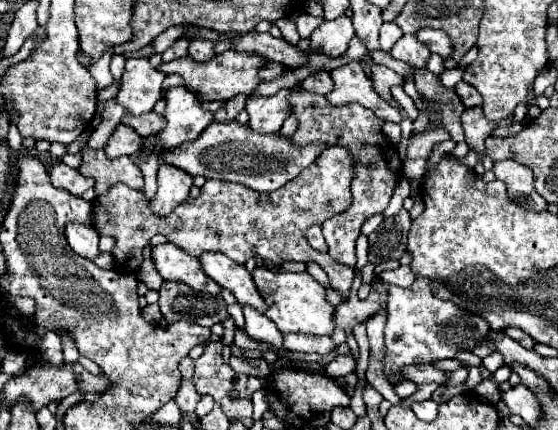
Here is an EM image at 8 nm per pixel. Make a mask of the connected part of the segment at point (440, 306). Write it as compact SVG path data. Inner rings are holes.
M417 278L409 288L387 284L387 324L384 328L384 374L388 380L401 382L397 376L409 364L437 362L455 358L457 352L473 352L491 332L491 326L479 314L473 314L451 300L441 300L431 292L429 278Z

